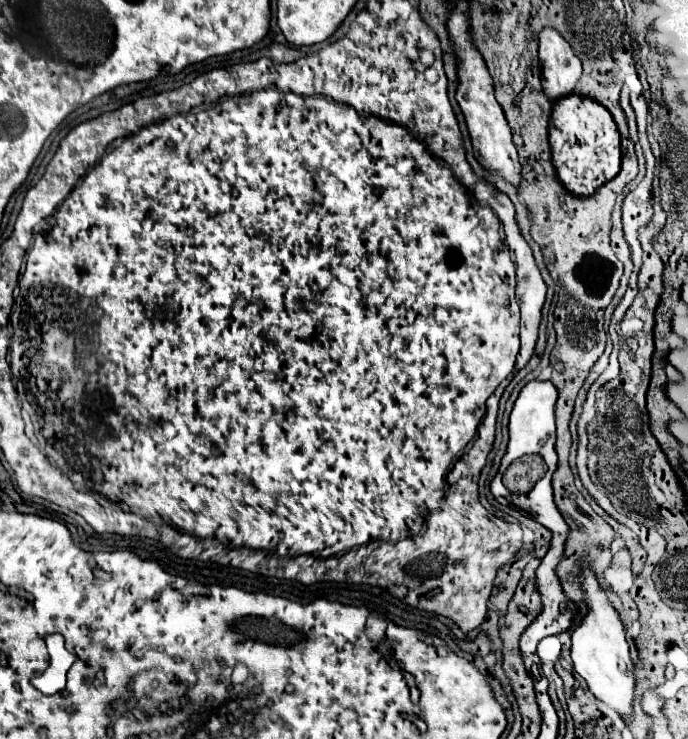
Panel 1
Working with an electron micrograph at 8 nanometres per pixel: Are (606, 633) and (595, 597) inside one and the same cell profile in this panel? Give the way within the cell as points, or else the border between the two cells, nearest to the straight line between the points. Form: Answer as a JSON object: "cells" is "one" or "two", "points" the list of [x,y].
{"cells":"one","points":[[601,615]]}

